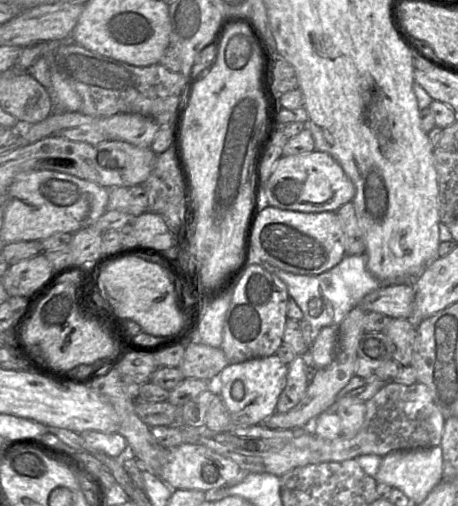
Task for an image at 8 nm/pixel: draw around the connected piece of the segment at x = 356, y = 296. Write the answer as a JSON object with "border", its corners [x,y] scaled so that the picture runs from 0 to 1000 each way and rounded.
{"border":[[[799,502],[753,504],[742,520],[697,543],[646,543],[618,536],[585,518],[566,518],[574,530],[622,561],[631,587],[648,599],[662,619],[662,628],[679,644],[681,678],[705,646],[738,646],[762,615],[779,605],[801,581],[834,567],[838,561],[902,559],[910,549],[893,547],[860,557],[834,557],[801,534]]]}

